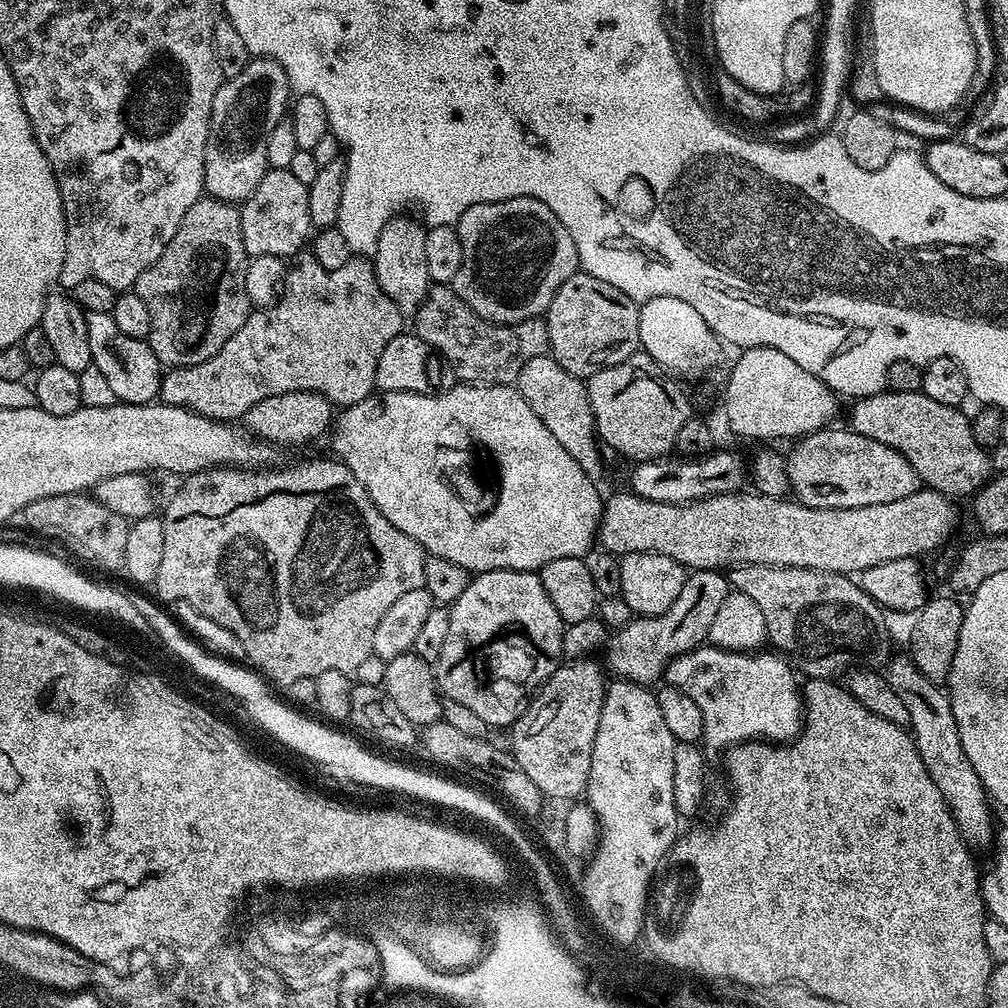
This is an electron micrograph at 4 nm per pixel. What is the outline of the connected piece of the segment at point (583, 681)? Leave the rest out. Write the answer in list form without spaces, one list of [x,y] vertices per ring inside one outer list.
[[[572,658],[561,663],[551,680],[532,697],[528,709],[511,725],[510,751],[549,801],[572,802],[587,793],[594,734],[598,734],[606,687],[605,669],[601,668],[592,658]]]

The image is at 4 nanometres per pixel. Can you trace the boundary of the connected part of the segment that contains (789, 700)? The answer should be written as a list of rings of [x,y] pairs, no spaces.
[[[701,646],[690,650],[686,654],[682,654],[678,658],[674,658],[672,663],[668,665],[666,680],[671,687],[682,690],[682,694],[686,694],[697,704],[698,710],[702,710],[702,726],[704,727],[703,747],[709,753],[720,752],[727,753],[728,749],[735,748],[738,744],[747,744],[749,742],[791,742],[800,735],[801,728],[804,727],[804,698],[802,695],[801,681],[796,681],[798,672],[790,663],[787,656],[776,650],[757,650],[751,652],[731,652],[728,649],[722,649],[713,646]]]

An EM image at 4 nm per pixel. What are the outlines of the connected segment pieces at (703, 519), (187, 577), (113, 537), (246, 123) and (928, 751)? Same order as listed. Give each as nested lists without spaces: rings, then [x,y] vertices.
[[[927,486],[921,487],[906,498],[898,498],[898,502],[878,502],[878,506],[858,506],[857,508],[811,508],[792,498],[776,499],[761,496],[755,490],[719,492],[716,496],[704,496],[701,500],[691,500],[689,504],[667,504],[666,502],[650,502],[631,490],[625,490],[625,492],[616,492],[609,500],[607,497],[603,501],[598,544],[603,551],[611,552],[612,555],[619,557],[626,554],[638,554],[639,552],[666,554],[666,558],[674,558],[674,562],[684,565],[685,569],[688,570],[731,570],[740,568],[743,564],[765,564],[766,566],[778,566],[779,568],[809,568],[819,572],[859,574],[870,570],[870,566],[882,566],[882,562],[894,562],[894,558],[924,558],[927,552],[932,552],[935,548],[946,543],[955,534],[956,527],[960,524],[960,512],[952,504],[955,503],[949,497],[942,495],[941,492],[935,492]]]
[[[331,459],[304,460],[289,468],[272,466],[267,470],[249,470],[225,466],[194,472],[181,483],[184,485],[173,494],[168,509],[162,512],[166,547],[162,549],[162,562],[158,565],[155,595],[161,601],[181,600],[194,611],[201,612],[206,619],[213,620],[218,627],[225,628],[244,647],[249,660],[247,663],[263,673],[269,681],[277,680],[281,686],[292,684],[298,678],[314,678],[318,674],[326,674],[326,670],[355,673],[356,668],[372,655],[374,629],[386,615],[386,610],[390,610],[390,605],[397,598],[402,598],[402,594],[424,586],[424,549],[414,542],[414,538],[402,534],[398,526],[390,526],[390,522],[382,518],[378,506],[370,502],[370,494],[366,494],[362,482],[358,482],[358,478],[354,478],[354,474],[339,459]]]
[[[91,495],[38,498],[20,511],[18,520],[40,536],[57,536],[60,540],[69,540],[78,551],[85,552],[94,563],[104,568],[120,570],[124,567],[126,534],[130,521],[122,518],[122,514],[114,514],[114,510],[106,510],[106,506],[102,506],[102,502]]]
[[[269,56],[249,59],[242,74],[229,76],[221,83],[214,94],[206,142],[204,190],[207,195],[239,205],[254,194],[258,182],[268,173],[266,142],[270,142],[270,130],[285,119],[289,108],[286,70]]]
[[[893,655],[882,674],[890,682],[890,686],[894,686],[898,698],[902,698],[902,703],[906,706],[908,724],[918,754],[926,770],[930,770],[934,786],[942,790],[942,798],[952,811],[960,837],[968,843],[969,849],[977,850],[976,848],[984,848],[987,844],[989,847],[994,840],[993,805],[974,766],[970,766],[970,758],[966,758],[966,750],[962,750],[962,738],[958,738],[958,722],[954,722],[952,700],[937,681],[926,678],[926,674],[922,674],[922,670],[914,666],[911,655],[903,655]]]

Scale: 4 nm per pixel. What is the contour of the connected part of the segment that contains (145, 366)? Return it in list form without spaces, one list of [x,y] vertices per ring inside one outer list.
[[[85,312],[92,366],[97,367],[121,404],[150,404],[159,397],[162,365],[147,340],[126,338],[114,326],[111,312]]]

